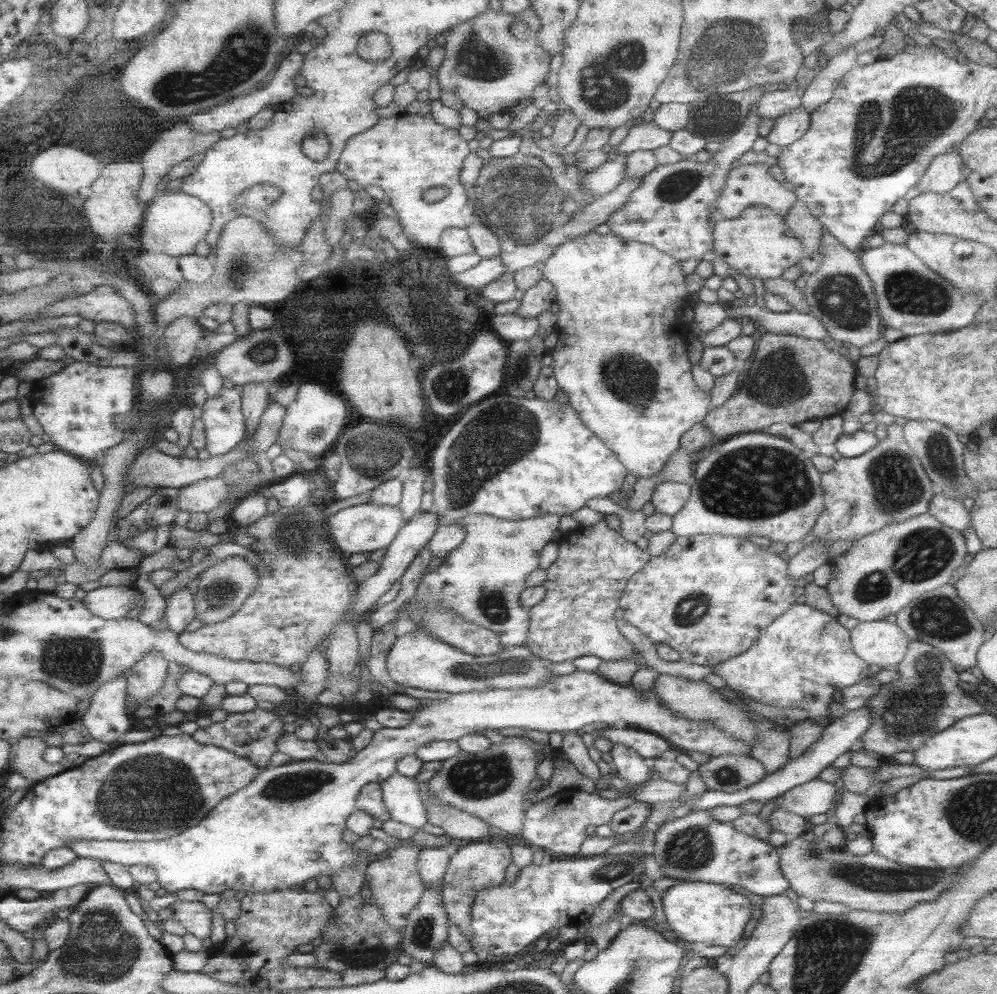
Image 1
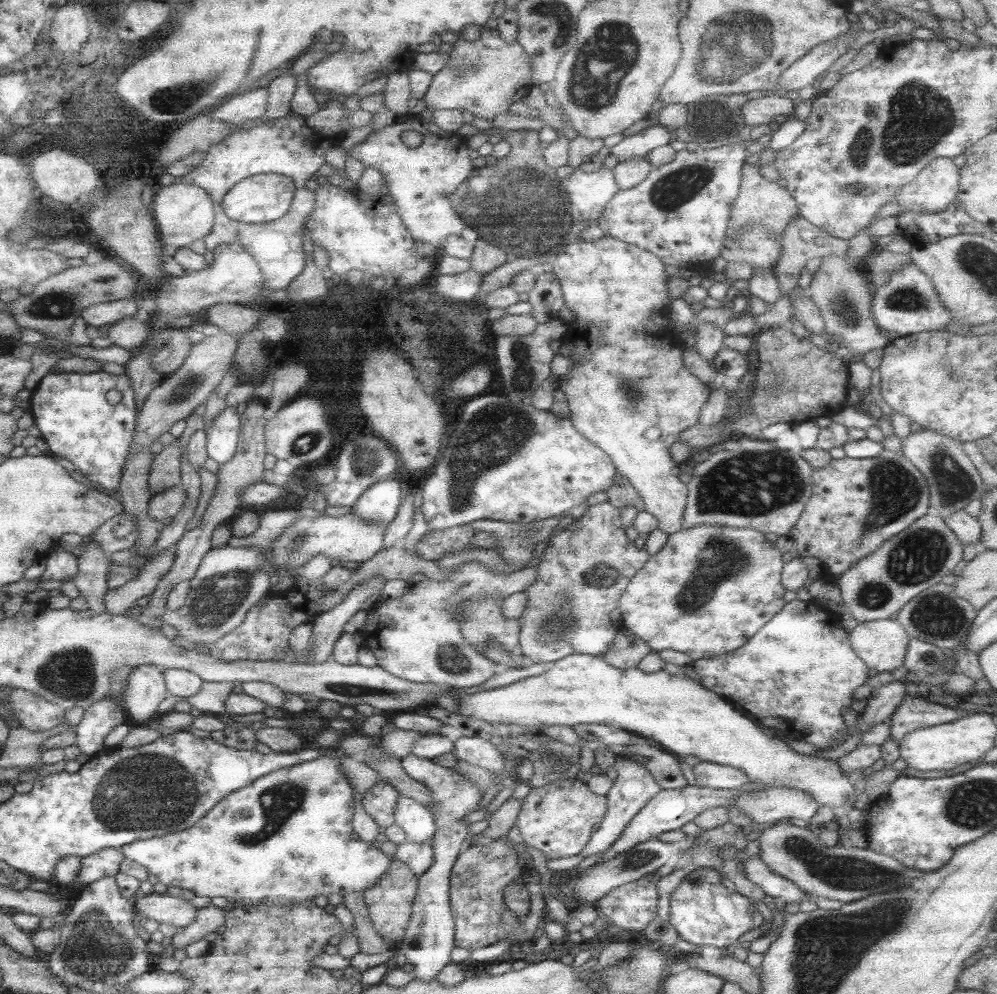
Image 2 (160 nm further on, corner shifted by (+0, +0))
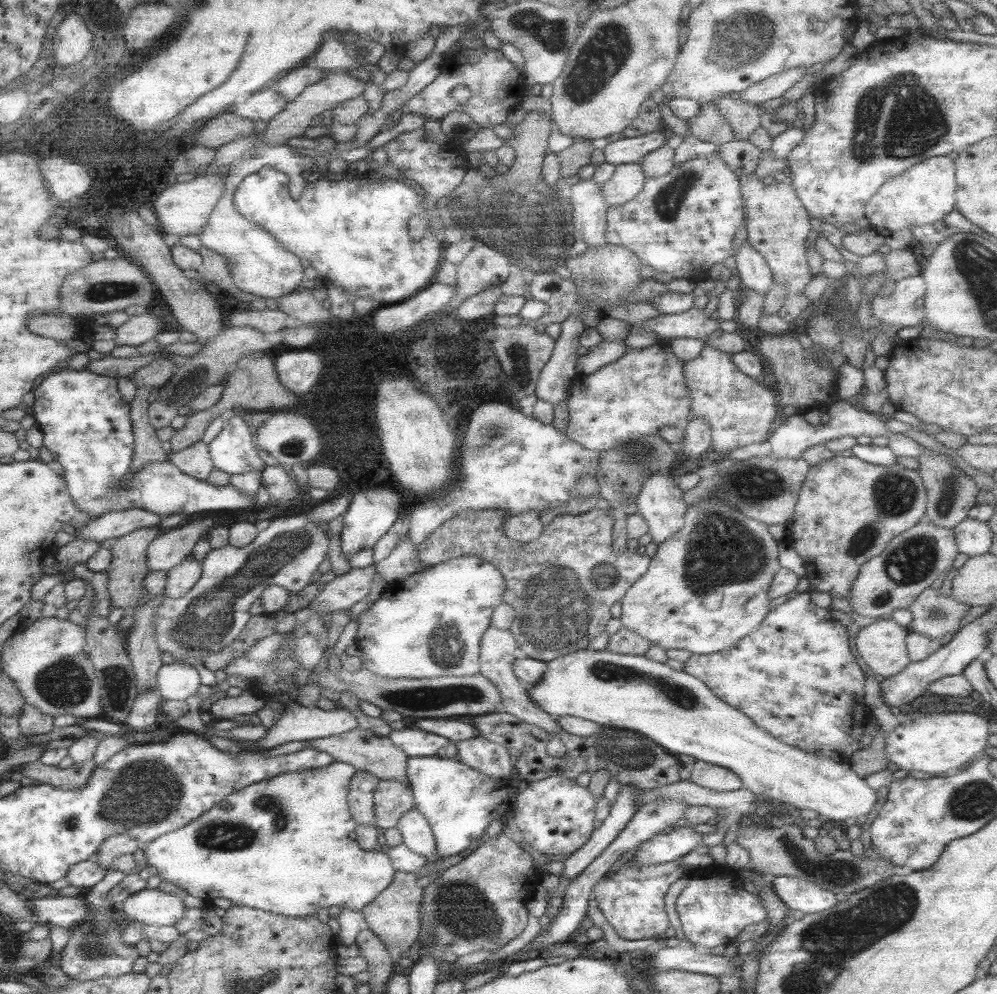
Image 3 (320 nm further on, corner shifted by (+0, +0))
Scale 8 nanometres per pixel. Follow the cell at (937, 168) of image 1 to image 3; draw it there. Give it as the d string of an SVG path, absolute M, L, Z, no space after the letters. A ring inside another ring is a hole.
M947 155L932 156L916 162L897 176L884 180L878 190L863 204L863 218L869 222L868 229L884 237L884 244L889 247L889 250L905 249L912 240L910 230L913 227L923 227L931 225L933 222L939 222L954 209L954 190L955 177L952 160Z

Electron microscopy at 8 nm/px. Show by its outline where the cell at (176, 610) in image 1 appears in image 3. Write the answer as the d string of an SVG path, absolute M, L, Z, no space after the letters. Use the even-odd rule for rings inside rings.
M191 556L185 557L178 566L167 570L162 594L167 598L179 598L195 584L199 575L199 564Z

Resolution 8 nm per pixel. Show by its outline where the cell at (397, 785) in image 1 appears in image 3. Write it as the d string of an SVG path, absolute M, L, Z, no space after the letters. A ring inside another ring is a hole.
M414 808L405 811L396 824L402 844L430 862L435 856L435 843L427 821Z

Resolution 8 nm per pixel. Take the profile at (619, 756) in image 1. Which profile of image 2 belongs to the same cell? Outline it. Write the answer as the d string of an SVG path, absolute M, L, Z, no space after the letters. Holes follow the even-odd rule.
M617 758L614 761L613 768L617 772L617 777L604 796L606 798L605 812L603 813L602 819L598 822L599 826L597 826L597 830L591 833L585 846L578 852L582 858L595 856L595 854L599 854L599 852L603 852L606 848L609 848L617 840L621 832L623 832L629 820L635 816L635 813L639 812L639 809L647 800L660 789L659 785L646 771L646 768L634 760Z

